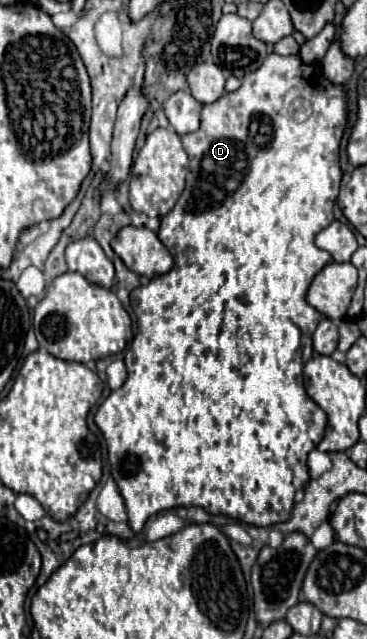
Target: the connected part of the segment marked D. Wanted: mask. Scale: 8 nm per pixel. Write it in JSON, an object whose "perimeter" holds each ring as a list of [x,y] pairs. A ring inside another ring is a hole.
{"perimeter":[[[268,54],[264,64],[260,68],[256,68],[254,72],[248,72],[244,74],[244,80],[242,80],[242,86],[234,92],[226,92],[222,98],[218,98],[216,102],[212,104],[206,104],[202,108],[202,120],[200,120],[200,128],[196,132],[190,132],[190,134],[184,134],[182,136],[182,144],[184,144],[184,150],[190,158],[190,170],[188,170],[188,176],[186,176],[186,188],[182,192],[182,196],[178,198],[176,206],[160,220],[160,230],[158,230],[158,238],[164,242],[164,246],[172,252],[174,256],[174,268],[162,276],[156,276],[152,278],[146,286],[138,286],[136,290],[130,292],[130,302],[132,302],[132,308],[134,308],[134,314],[138,318],[138,328],[134,335],[131,345],[125,353],[125,365],[128,372],[126,382],[122,384],[122,388],[114,390],[98,408],[96,416],[94,416],[94,422],[98,424],[98,428],[102,430],[104,438],[106,438],[106,444],[108,444],[108,460],[110,460],[110,466],[112,466],[112,478],[116,480],[122,496],[124,496],[124,502],[126,502],[126,508],[128,508],[128,524],[132,526],[134,532],[140,532],[144,522],[152,516],[152,514],[158,514],[160,510],[168,510],[168,508],[174,508],[174,506],[202,506],[204,510],[208,510],[210,514],[226,514],[226,516],[232,516],[234,520],[240,520],[240,522],[246,522],[246,524],[252,524],[252,526],[272,526],[272,524],[278,524],[278,522],[286,522],[288,520],[288,514],[292,512],[292,506],[294,506],[294,492],[298,488],[304,486],[304,482],[308,482],[308,468],[306,468],[306,458],[308,458],[308,452],[314,450],[318,446],[318,442],[322,440],[324,436],[324,428],[326,428],[326,414],[320,406],[316,406],[316,402],[312,402],[312,398],[308,398],[306,390],[304,390],[304,382],[302,382],[302,368],[304,368],[304,362],[308,362],[308,358],[312,356],[312,332],[316,330],[322,314],[312,308],[308,302],[306,302],[306,292],[308,292],[308,286],[312,282],[312,278],[332,260],[332,256],[326,252],[326,250],[320,250],[316,248],[314,244],[314,238],[320,230],[324,230],[332,220],[332,208],[334,208],[334,202],[336,202],[336,196],[338,196],[338,190],[340,190],[340,178],[342,178],[342,170],[340,170],[340,140],[342,140],[342,134],[344,134],[344,128],[348,124],[348,96],[346,96],[346,86],[344,84],[334,84],[330,80],[322,80],[326,78],[324,72],[322,72],[322,64],[320,62],[312,62],[312,64],[306,64],[300,60],[300,56],[280,56],[280,54]]]}

